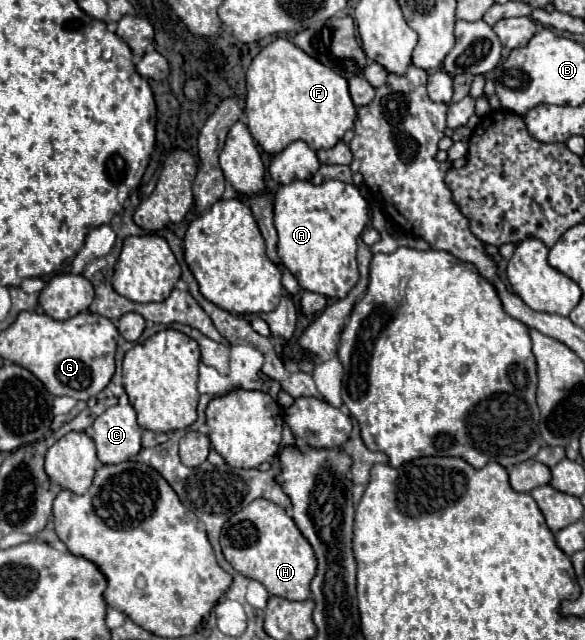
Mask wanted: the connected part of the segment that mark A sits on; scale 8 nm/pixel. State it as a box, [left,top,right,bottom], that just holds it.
[274,180,370,298]

